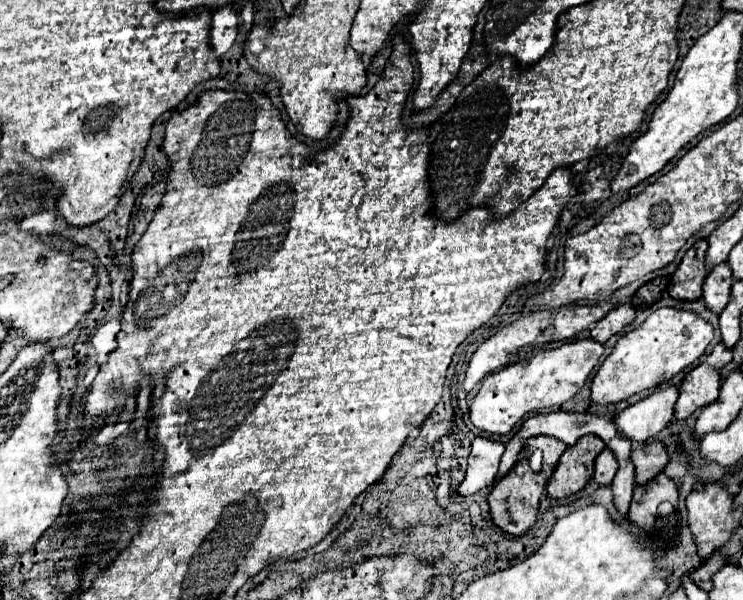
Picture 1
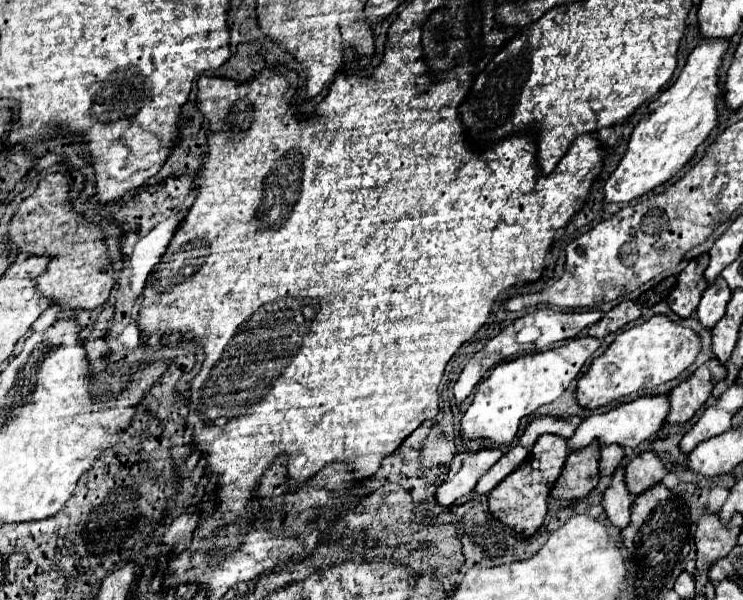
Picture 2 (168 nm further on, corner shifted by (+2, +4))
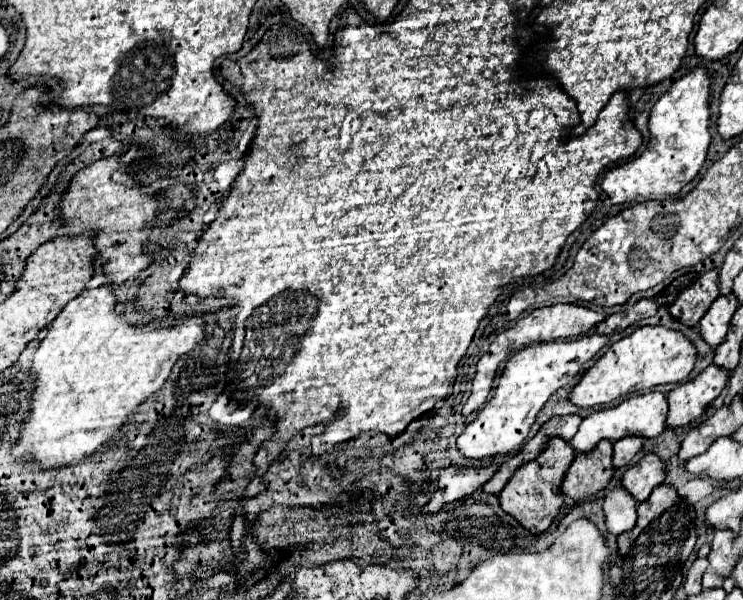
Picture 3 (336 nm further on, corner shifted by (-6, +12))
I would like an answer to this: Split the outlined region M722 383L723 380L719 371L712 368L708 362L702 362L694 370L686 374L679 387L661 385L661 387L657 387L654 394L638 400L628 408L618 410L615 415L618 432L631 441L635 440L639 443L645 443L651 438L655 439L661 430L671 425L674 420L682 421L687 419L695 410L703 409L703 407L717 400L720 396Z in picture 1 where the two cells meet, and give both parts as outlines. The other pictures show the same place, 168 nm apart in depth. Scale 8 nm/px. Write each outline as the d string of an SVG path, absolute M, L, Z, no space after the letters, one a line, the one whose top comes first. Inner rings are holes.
M702 362L688 372L679 386L679 398L675 404L674 420L687 419L695 410L703 409L720 396L720 373L708 362Z
M661 385L654 394L618 410L615 424L618 432L631 441L645 443L674 422L675 404L679 398L679 387Z

